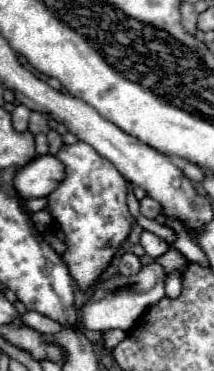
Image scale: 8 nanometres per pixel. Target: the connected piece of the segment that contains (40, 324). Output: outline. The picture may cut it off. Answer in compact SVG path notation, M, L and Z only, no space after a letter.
M39 312L21 314L21 316L19 316L19 322L27 324L27 326L31 326L31 328L35 328L35 330L39 330L41 334L47 334L47 336L53 336L53 334L57 334L57 332L61 330L61 324L59 324L59 322L47 318L47 316L39 314Z

